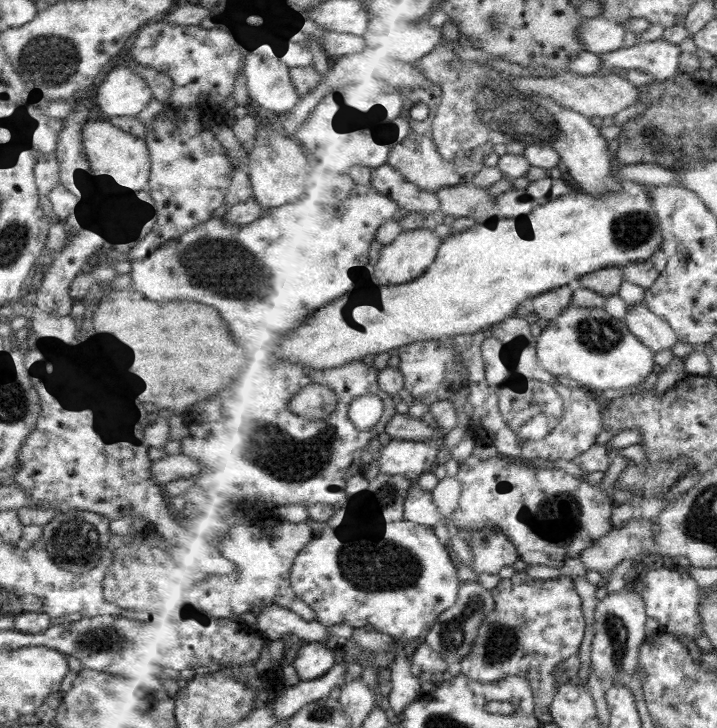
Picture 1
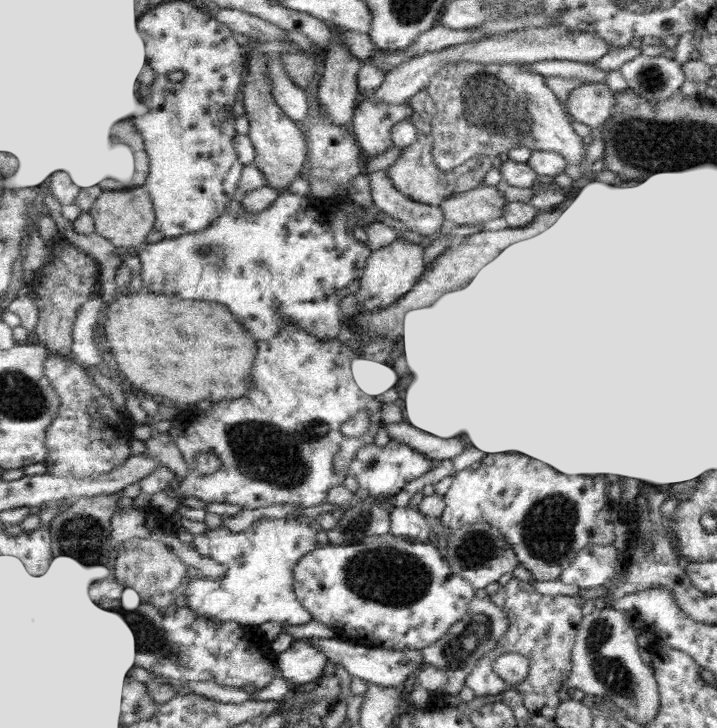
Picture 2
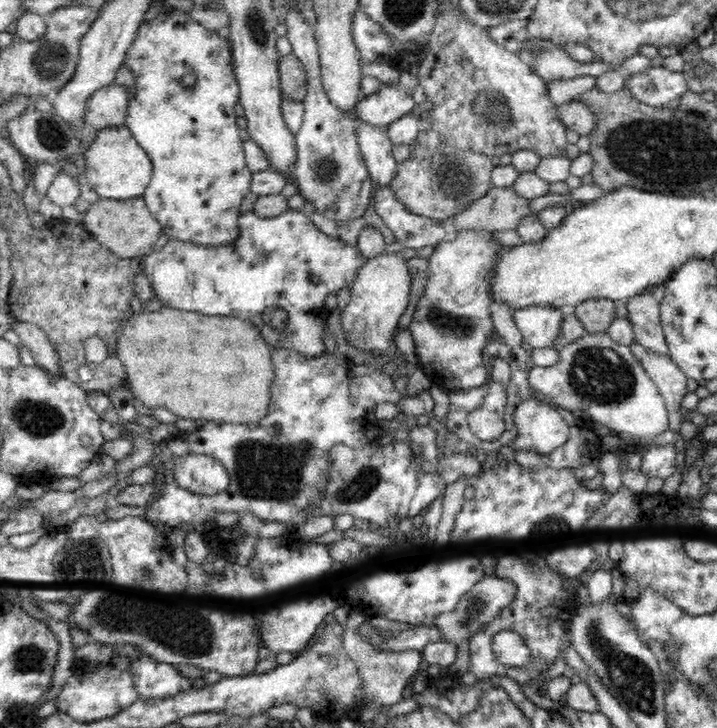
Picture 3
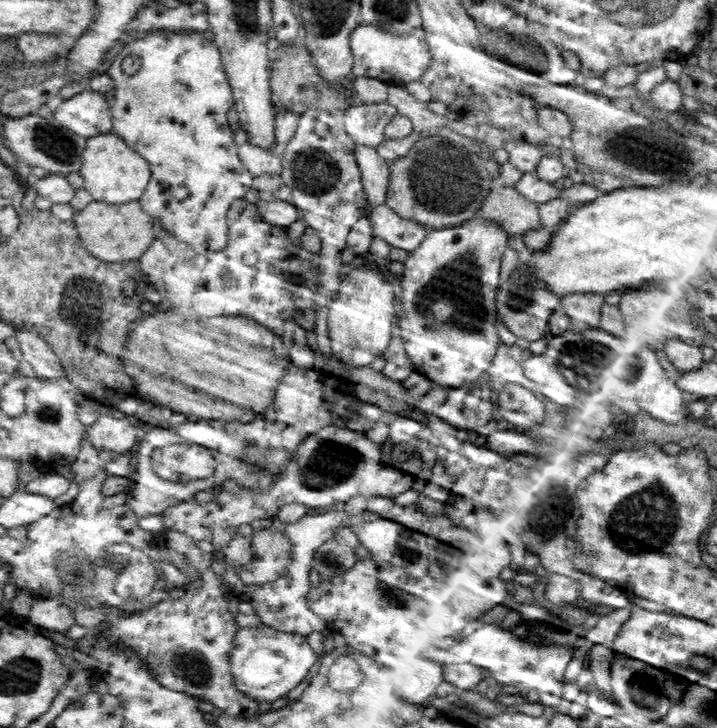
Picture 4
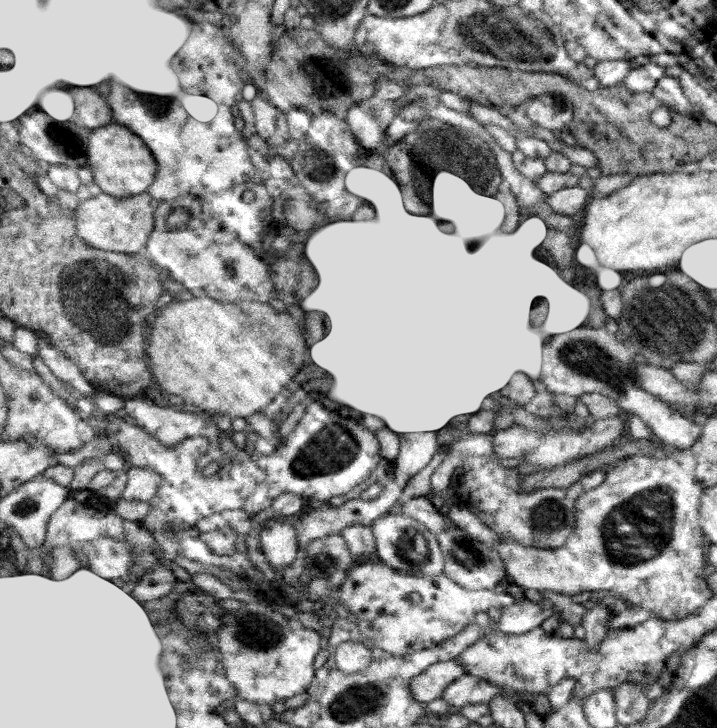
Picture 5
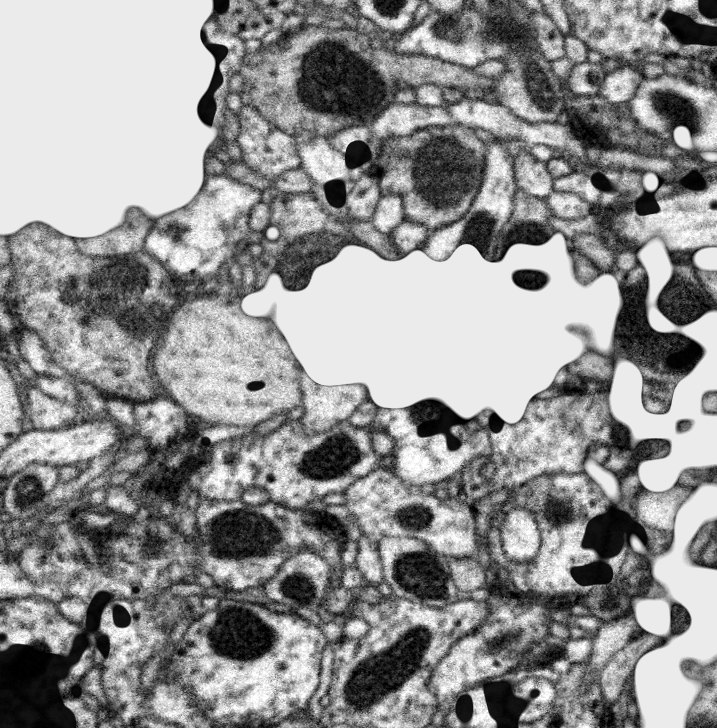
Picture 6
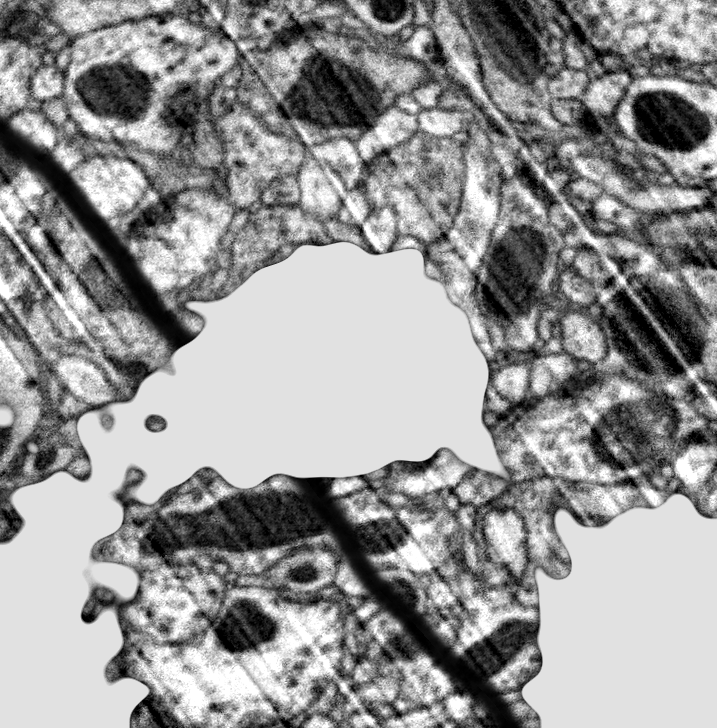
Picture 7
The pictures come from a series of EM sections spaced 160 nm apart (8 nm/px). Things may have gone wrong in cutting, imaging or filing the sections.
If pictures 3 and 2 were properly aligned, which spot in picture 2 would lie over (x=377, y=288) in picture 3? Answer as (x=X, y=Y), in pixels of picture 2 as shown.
(x=376, y=278)

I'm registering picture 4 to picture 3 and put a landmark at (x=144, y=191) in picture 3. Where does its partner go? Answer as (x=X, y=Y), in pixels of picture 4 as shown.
(x=137, y=193)

